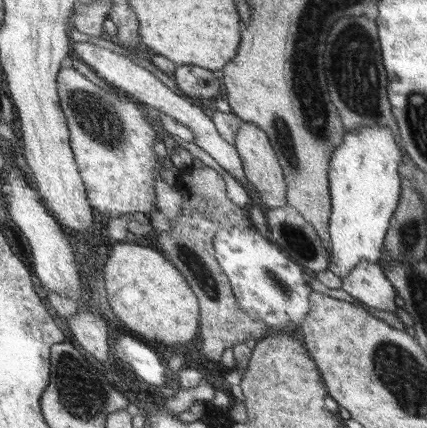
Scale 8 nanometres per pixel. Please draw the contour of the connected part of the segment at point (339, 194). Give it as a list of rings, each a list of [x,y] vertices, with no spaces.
[[[367,125],[359,128],[359,130],[355,130],[354,132],[346,132],[341,146],[334,152],[329,168],[329,192],[332,196],[333,210],[331,222],[329,224],[332,239],[332,251],[328,248],[328,253],[329,269],[341,279],[346,278],[363,260],[377,264],[382,259],[381,256],[384,254],[385,236],[389,231],[390,223],[392,222],[393,216],[400,204],[402,182],[400,166],[401,162],[404,162],[404,159],[405,153],[402,153],[400,144],[397,144],[396,137],[393,136],[392,128],[388,128],[387,126]]]

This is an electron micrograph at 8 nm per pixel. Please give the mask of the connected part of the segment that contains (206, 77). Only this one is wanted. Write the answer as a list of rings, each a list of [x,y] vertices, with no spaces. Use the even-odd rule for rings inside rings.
[[[177,65],[172,78],[182,92],[194,99],[213,101],[222,95],[220,79],[214,76],[214,71],[201,66]]]

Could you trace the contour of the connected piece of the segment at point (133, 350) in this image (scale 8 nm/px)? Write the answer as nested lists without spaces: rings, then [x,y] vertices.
[[[126,335],[116,338],[115,348],[118,357],[130,365],[136,377],[152,386],[169,386],[166,360],[161,360],[158,351]]]

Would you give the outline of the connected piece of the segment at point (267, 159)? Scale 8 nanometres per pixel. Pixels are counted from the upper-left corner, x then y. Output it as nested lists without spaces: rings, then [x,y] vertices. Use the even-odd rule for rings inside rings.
[[[243,122],[235,138],[235,147],[244,168],[244,176],[247,182],[255,188],[258,198],[266,208],[282,208],[288,204],[288,182],[285,180],[284,169],[281,167],[277,152],[273,148],[267,133],[258,128],[256,124]]]

